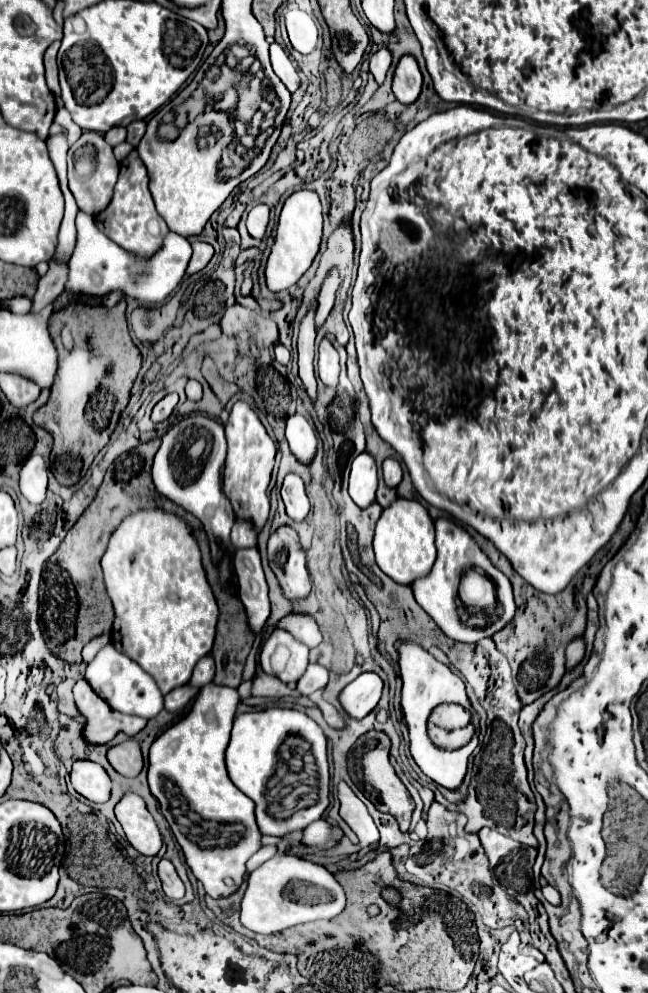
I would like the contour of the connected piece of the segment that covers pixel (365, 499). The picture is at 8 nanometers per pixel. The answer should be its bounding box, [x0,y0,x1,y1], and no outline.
[349,453,377,509]

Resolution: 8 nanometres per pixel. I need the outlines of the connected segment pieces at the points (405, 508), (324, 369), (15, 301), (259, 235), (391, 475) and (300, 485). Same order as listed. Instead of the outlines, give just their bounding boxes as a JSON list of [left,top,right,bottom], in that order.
[[375,499,435,585],[317,339,339,387],[9,297,33,313],[247,205,269,239],[383,459,401,487],[281,473,309,521]]

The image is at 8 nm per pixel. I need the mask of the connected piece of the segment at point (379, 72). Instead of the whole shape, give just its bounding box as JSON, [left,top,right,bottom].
[369,47,391,83]

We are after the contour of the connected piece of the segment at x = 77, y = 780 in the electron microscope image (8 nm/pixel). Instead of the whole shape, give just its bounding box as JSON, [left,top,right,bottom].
[71,761,111,803]

